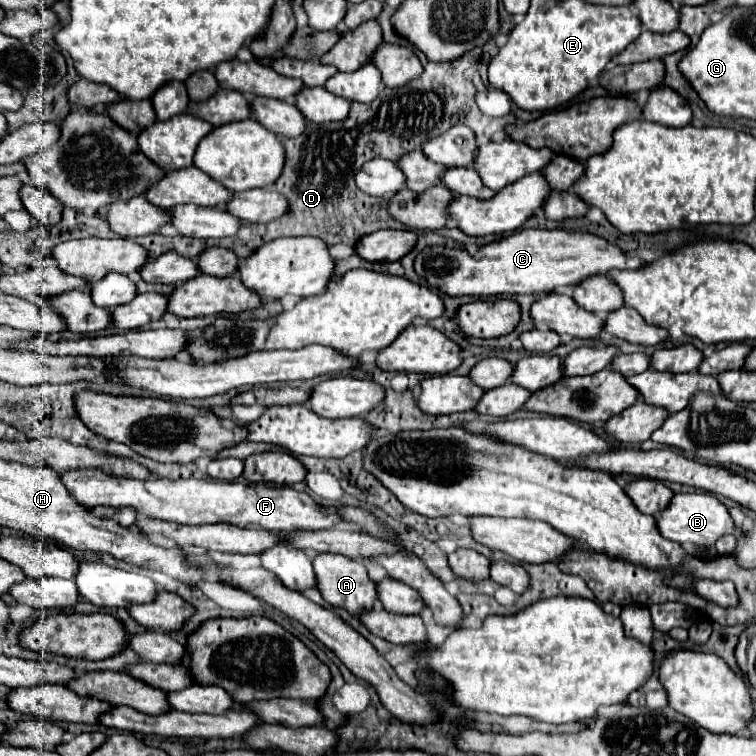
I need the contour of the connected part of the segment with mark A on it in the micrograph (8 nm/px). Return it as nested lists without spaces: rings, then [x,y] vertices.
[[[318,554],[314,560],[314,572],[318,576],[318,590],[322,598],[326,598],[328,604],[348,610],[352,616],[358,616],[360,612],[372,610],[378,600],[378,586],[372,582],[366,574],[366,568],[356,564],[354,560],[340,556],[340,554]]]

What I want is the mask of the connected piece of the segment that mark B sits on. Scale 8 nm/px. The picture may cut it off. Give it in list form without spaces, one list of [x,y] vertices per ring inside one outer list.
[[[676,494],[670,506],[660,512],[656,522],[662,536],[682,544],[686,550],[692,550],[694,546],[714,546],[720,536],[736,532],[736,524],[728,508],[712,494]]]

